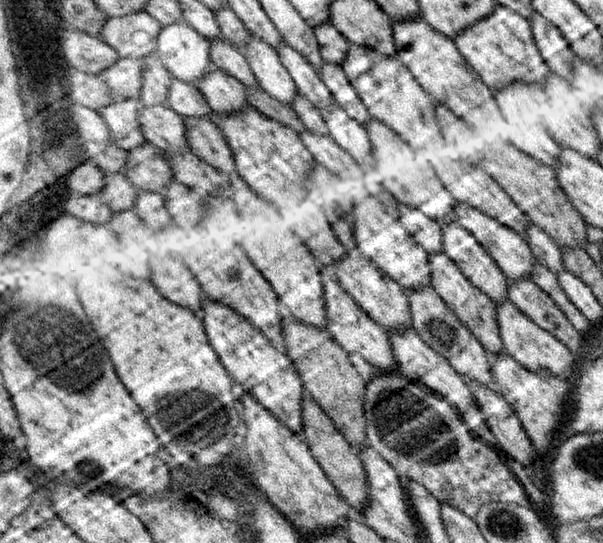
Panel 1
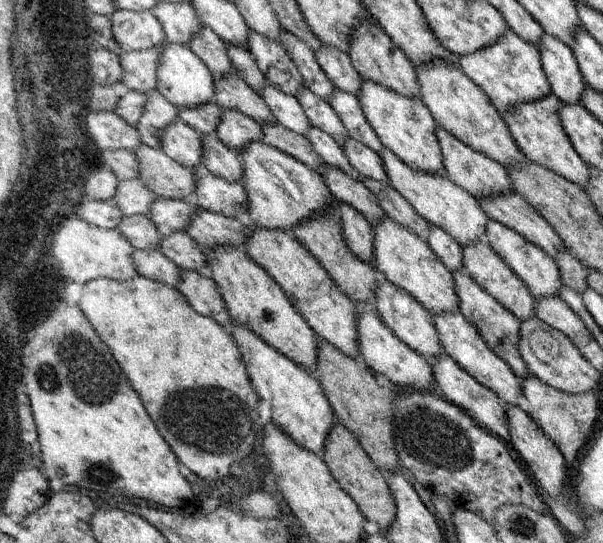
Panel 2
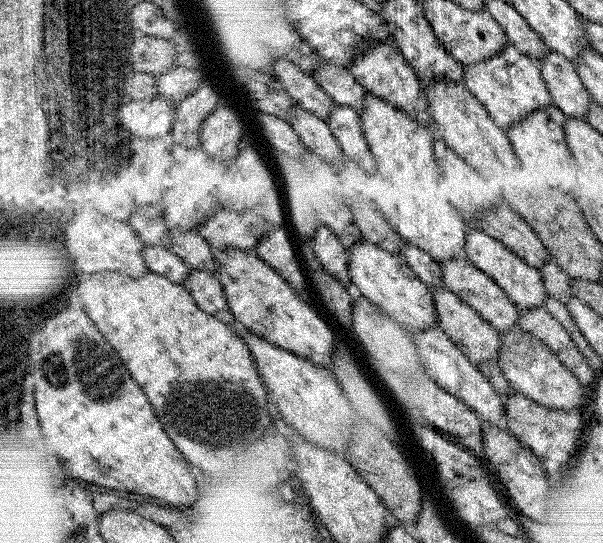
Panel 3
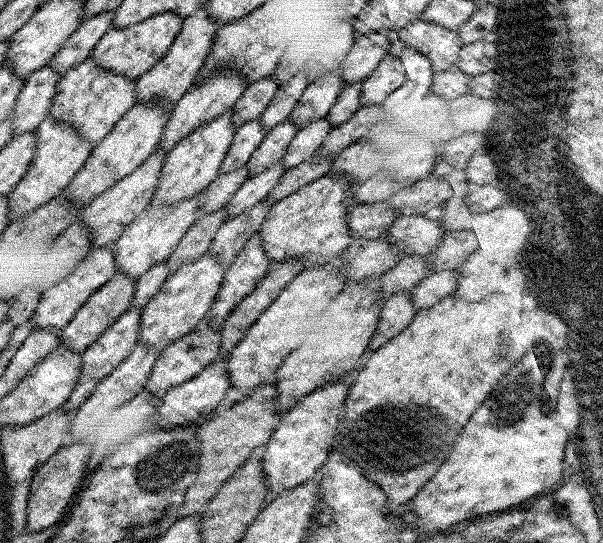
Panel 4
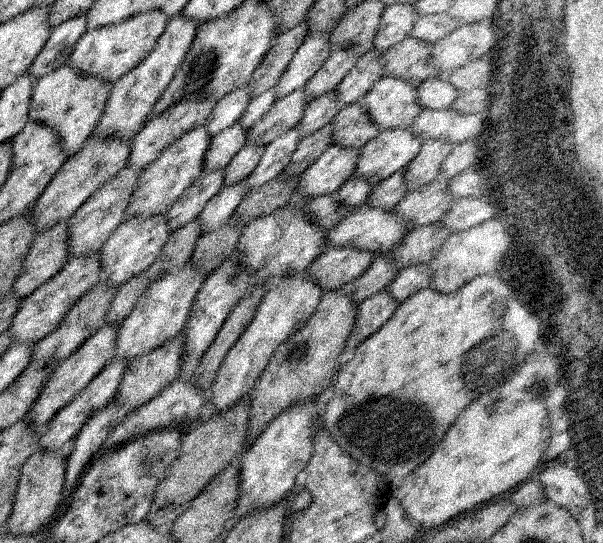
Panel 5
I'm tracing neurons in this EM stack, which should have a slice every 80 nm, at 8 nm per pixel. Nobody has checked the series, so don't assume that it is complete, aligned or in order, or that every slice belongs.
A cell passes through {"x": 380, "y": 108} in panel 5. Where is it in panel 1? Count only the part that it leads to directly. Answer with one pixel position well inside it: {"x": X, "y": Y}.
{"x": 185, "y": 53}

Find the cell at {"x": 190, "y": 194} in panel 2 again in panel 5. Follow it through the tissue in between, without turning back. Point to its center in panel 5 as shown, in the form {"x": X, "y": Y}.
{"x": 388, "y": 194}

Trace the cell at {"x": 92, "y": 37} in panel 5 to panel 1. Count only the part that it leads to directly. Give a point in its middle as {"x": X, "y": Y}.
{"x": 449, "y": 1}

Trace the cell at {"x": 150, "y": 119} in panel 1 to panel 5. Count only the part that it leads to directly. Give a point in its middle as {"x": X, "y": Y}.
{"x": 392, "y": 152}

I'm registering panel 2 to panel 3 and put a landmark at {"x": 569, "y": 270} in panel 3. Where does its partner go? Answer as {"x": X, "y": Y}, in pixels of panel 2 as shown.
{"x": 587, "y": 265}

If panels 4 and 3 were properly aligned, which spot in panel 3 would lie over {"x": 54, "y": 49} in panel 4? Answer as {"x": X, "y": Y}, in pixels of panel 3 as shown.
{"x": 549, "y": 41}

